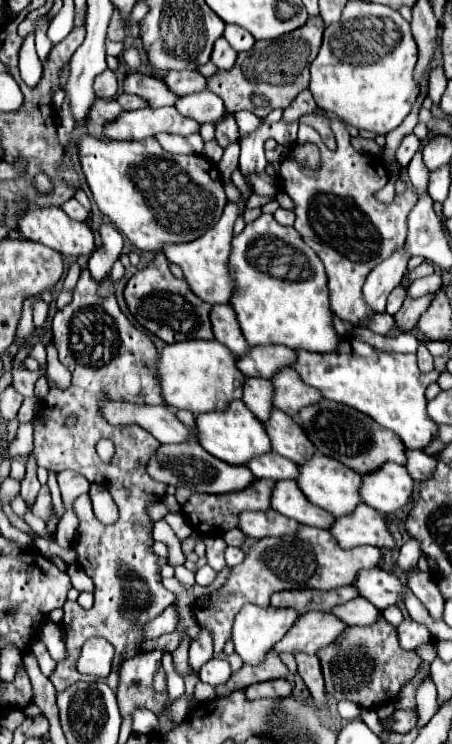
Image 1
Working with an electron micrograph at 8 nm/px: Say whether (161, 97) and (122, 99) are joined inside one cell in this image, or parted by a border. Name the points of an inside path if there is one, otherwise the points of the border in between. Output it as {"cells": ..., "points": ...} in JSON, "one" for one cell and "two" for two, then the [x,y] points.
{"cells":"two","points":[[121,91],[123,91],[124,93],[142,97],[145,101],[148,101],[149,107]]}

